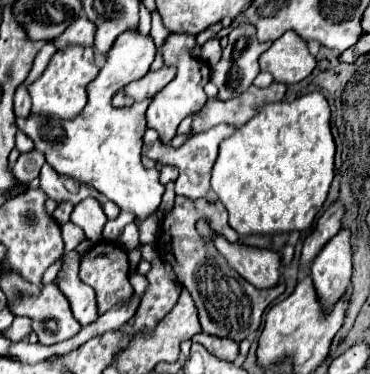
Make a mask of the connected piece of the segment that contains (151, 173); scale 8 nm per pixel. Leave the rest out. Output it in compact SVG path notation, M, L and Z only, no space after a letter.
M130 29L130 33L122 33L114 41L104 67L88 85L88 103L76 119L42 115L16 119L16 125L36 143L36 149L46 155L46 161L58 173L64 173L78 183L92 185L120 209L132 211L140 221L158 209L164 195L164 185L158 179L158 169L146 169L140 161L142 137L146 131L145 113L152 99L134 103L129 108L116 108L112 105L112 97L130 81L144 77L154 57L154 39L150 35L142 35L138 29Z

